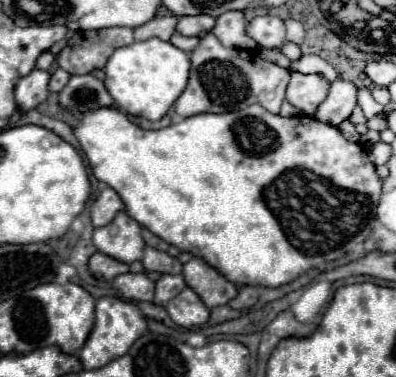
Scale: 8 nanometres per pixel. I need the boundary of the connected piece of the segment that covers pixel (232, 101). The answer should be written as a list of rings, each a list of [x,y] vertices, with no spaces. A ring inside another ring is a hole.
[[[209,32],[195,50],[189,52],[191,74],[189,84],[175,102],[175,112],[181,118],[195,116],[201,112],[233,112],[247,108],[249,104],[261,104],[265,110],[279,114],[281,102],[285,98],[285,88],[289,82],[289,70],[263,60],[253,50],[225,48],[213,32]]]

